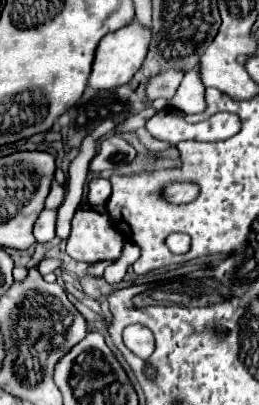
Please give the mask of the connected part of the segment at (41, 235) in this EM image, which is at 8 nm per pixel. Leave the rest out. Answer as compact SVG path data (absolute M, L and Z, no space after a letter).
M44 209L34 225L34 237L38 243L48 243L52 241L54 235L54 227L56 227L56 211L48 211Z

